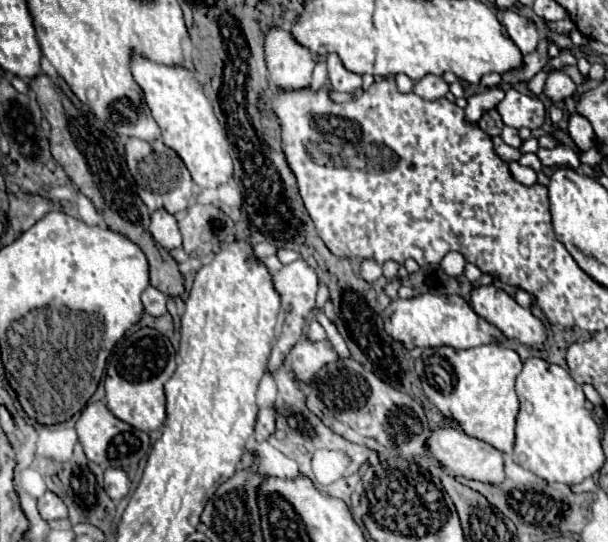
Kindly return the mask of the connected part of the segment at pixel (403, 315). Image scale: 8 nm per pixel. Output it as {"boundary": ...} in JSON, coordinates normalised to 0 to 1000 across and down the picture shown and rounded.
{"boundary":[[[684,544],[678,552],[648,552],[632,574],[635,611],[668,644],[678,640],[724,640],[743,637],[747,644],[773,644],[796,633],[816,633],[829,618],[819,603],[806,600],[780,577],[780,570],[757,544]]]}

